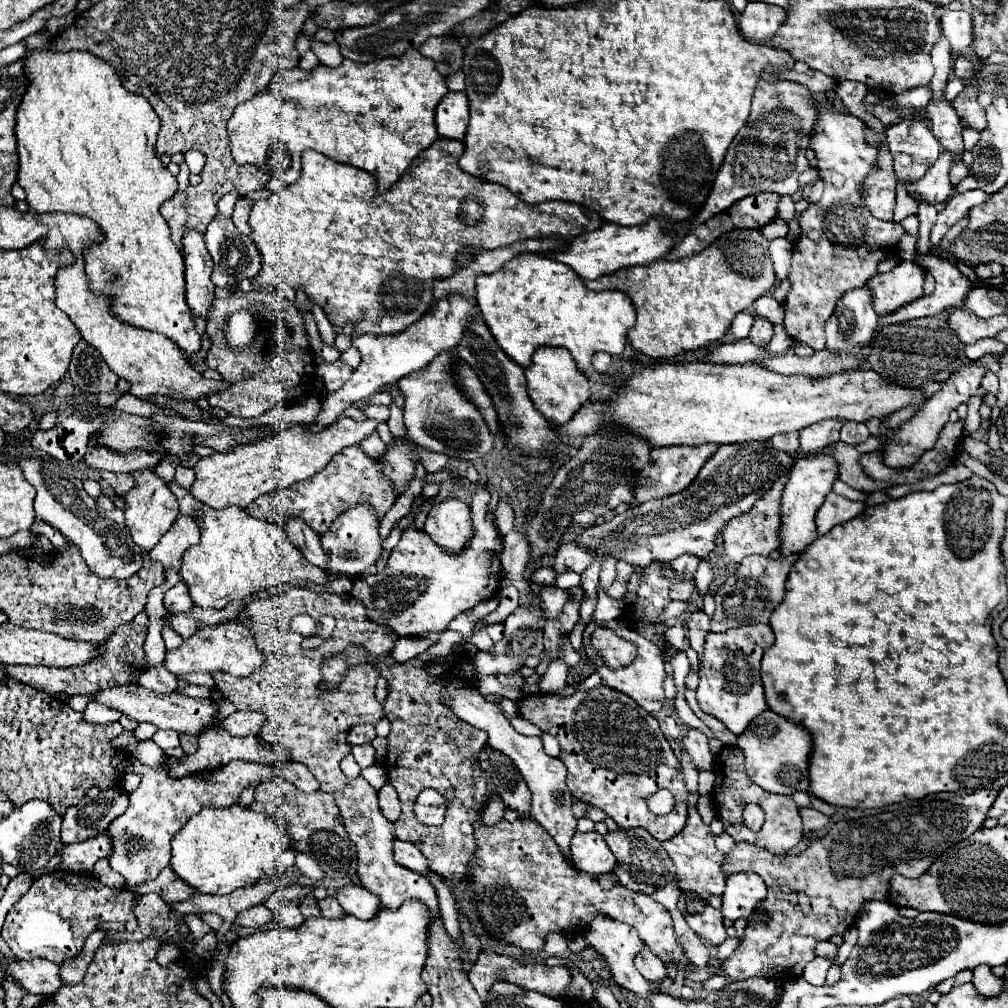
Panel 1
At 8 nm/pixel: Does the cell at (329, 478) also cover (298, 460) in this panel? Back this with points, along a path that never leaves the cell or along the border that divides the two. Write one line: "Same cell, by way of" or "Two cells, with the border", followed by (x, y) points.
Two cells, with the border (273, 491), (285, 489), (300, 481), (308, 480), (316, 475), (316, 473), (324, 470), (326, 465), (333, 461), (333, 458), (338, 453), (352, 446)

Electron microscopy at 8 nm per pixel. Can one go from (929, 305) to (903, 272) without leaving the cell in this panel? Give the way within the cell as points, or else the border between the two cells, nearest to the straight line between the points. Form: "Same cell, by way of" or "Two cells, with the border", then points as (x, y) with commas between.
Two cells, with the border (879, 317), (891, 315), (898, 311), (898, 309), (904, 308), (904, 305), (909, 305), (912, 301), (917, 301), (920, 297), (925, 296)

